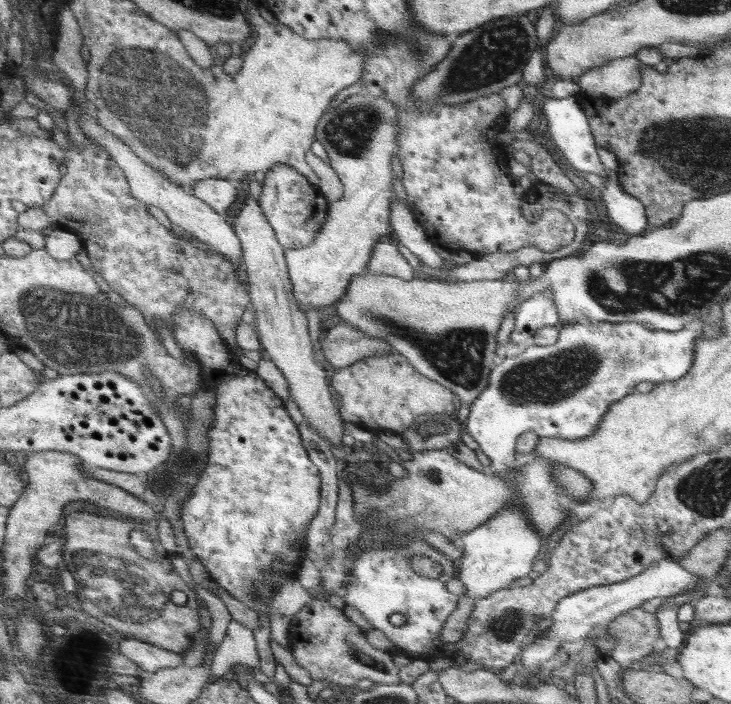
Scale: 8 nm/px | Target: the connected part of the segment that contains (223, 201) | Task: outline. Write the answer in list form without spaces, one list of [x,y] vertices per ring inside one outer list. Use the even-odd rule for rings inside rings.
[[[204,179],[199,180],[189,192],[200,197],[200,200],[211,205],[220,214],[226,214],[226,210],[236,200],[237,186],[237,183],[228,179]]]

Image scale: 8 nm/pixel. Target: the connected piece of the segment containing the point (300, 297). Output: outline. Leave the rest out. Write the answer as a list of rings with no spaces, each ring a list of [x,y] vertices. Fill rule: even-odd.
[[[365,91],[355,94],[354,96],[349,96],[346,100],[330,107],[318,121],[314,137],[315,140],[325,148],[325,151],[329,156],[327,163],[334,169],[334,172],[336,172],[340,182],[343,184],[343,197],[336,202],[330,203],[330,210],[327,212],[327,220],[319,230],[319,234],[312,241],[312,245],[306,247],[306,249],[286,250],[287,268],[290,272],[291,281],[294,284],[296,300],[299,301],[299,304],[303,304],[304,309],[308,308],[320,311],[323,306],[328,306],[328,304],[340,300],[347,293],[347,288],[353,282],[355,276],[362,275],[366,271],[367,265],[371,261],[375,245],[380,241],[380,236],[384,236],[384,234],[390,230],[391,224],[388,224],[388,220],[391,220],[391,202],[393,201],[392,198],[394,198],[394,192],[392,192],[392,180],[394,180],[394,178],[392,178],[392,156],[396,156],[399,151],[400,127],[399,106],[395,102],[388,100],[387,97],[372,96]]]

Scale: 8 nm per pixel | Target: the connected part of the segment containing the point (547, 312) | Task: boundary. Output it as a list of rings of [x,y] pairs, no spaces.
[[[550,291],[536,293],[518,306],[514,316],[514,330],[509,340],[514,345],[524,347],[530,343],[530,338],[536,331],[546,326],[559,325],[559,320],[552,293]]]

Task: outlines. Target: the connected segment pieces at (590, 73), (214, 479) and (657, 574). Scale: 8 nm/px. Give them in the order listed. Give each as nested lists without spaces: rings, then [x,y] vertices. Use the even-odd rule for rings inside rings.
[[[634,55],[610,60],[606,65],[587,70],[578,78],[580,91],[603,99],[628,96],[641,86],[640,68],[644,66]]]
[[[180,310],[180,314],[175,318],[175,327],[171,329],[171,332],[173,332],[173,338],[181,349],[185,348],[185,350],[195,352],[194,357],[198,357],[195,362],[199,365],[200,375],[202,381],[204,381],[204,385],[206,385],[206,391],[212,391],[214,395],[216,395],[213,408],[213,421],[208,433],[209,464],[203,468],[203,472],[197,478],[197,483],[194,484],[192,490],[189,492],[188,498],[181,504],[180,522],[183,524],[183,536],[187,538],[188,546],[190,546],[197,557],[202,561],[208,575],[222,586],[222,588],[225,588],[234,598],[237,598],[240,602],[243,602],[246,606],[249,606],[259,614],[260,626],[262,627],[253,633],[257,644],[259,667],[262,674],[266,674],[268,678],[274,678],[276,662],[270,646],[271,634],[267,611],[269,606],[267,606],[267,604],[269,596],[274,588],[276,588],[276,585],[281,585],[281,582],[288,575],[298,576],[298,566],[300,560],[302,560],[302,554],[300,554],[299,550],[295,550],[297,540],[300,536],[294,536],[294,534],[300,534],[304,528],[310,528],[310,521],[318,512],[320,506],[320,476],[318,476],[318,467],[311,460],[308,460],[306,450],[304,450],[302,440],[300,440],[300,434],[298,434],[298,430],[296,430],[296,422],[292,420],[290,413],[287,411],[286,404],[264,384],[262,378],[258,378],[259,376],[256,372],[245,369],[239,363],[238,357],[233,356],[231,349],[227,347],[227,344],[223,341],[223,337],[219,335],[219,330],[216,329],[214,322],[206,320],[206,318],[204,318],[202,314],[198,314],[198,312]]]
[[[668,559],[656,560],[646,571],[631,579],[614,584],[586,588],[559,600],[558,606],[550,614],[551,627],[542,639],[534,639],[524,647],[522,662],[523,673],[537,673],[539,667],[548,668],[552,665],[552,658],[557,650],[566,642],[578,640],[596,633],[600,628],[616,620],[621,614],[641,607],[650,598],[668,598],[689,592],[697,586],[699,576],[688,572],[678,561]]]

